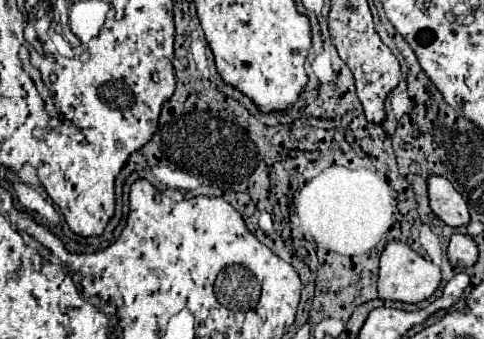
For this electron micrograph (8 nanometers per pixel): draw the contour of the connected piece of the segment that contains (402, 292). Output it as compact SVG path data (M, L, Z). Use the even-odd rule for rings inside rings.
M392 239L386 243L380 255L380 277L378 277L378 295L384 301L402 301L402 303L418 303L428 299L440 285L440 269L426 261L422 255L412 251L404 241Z

